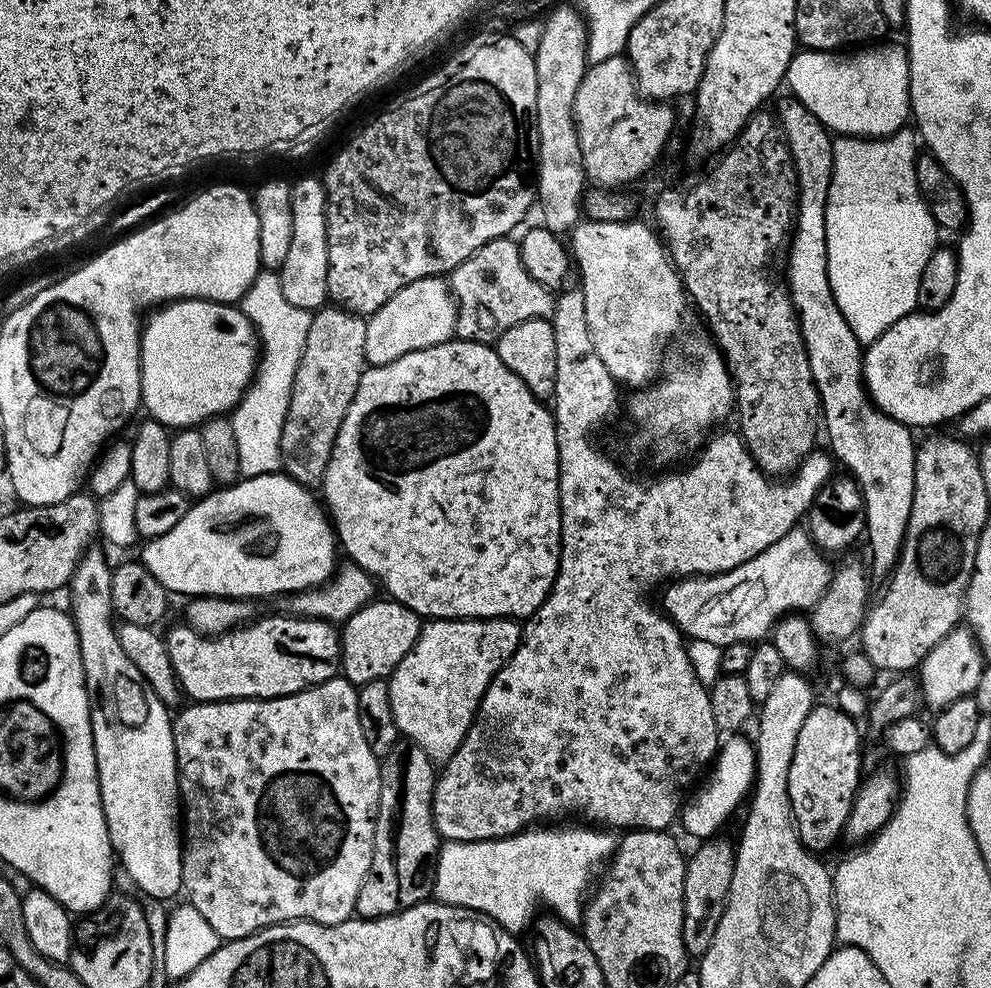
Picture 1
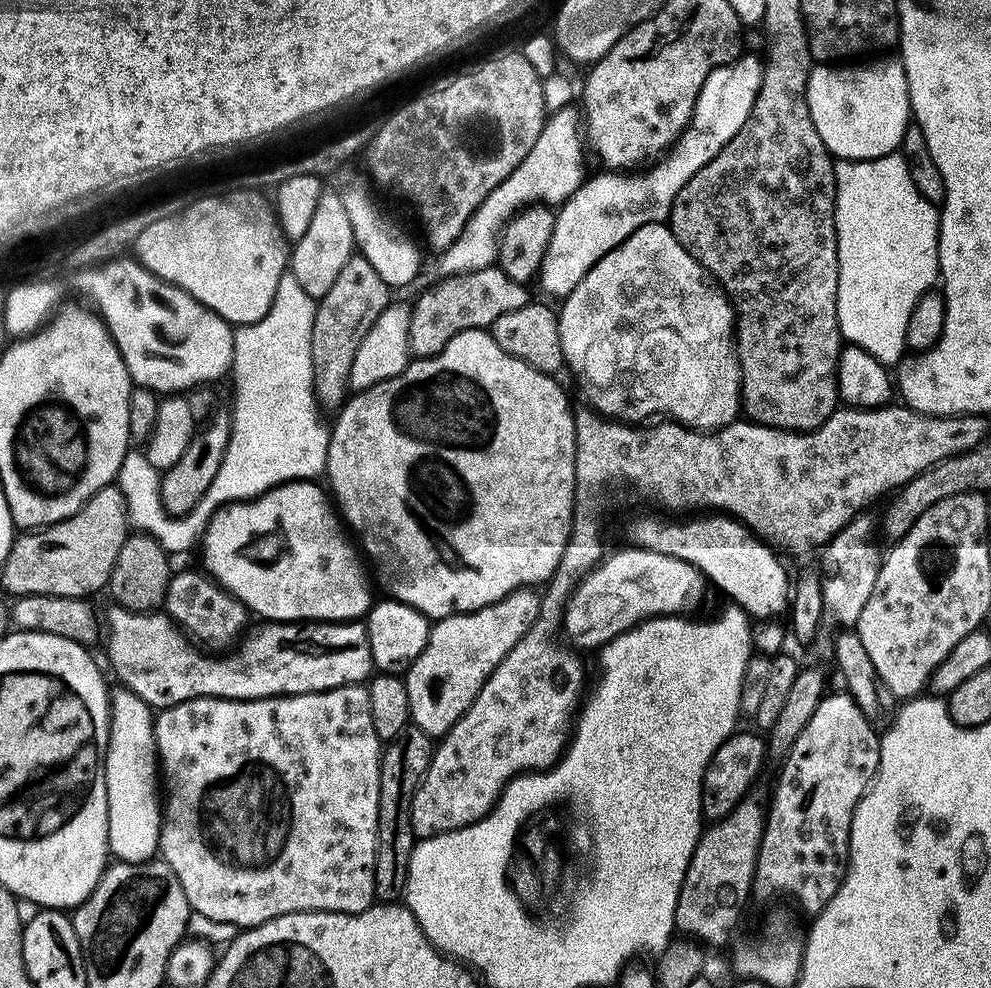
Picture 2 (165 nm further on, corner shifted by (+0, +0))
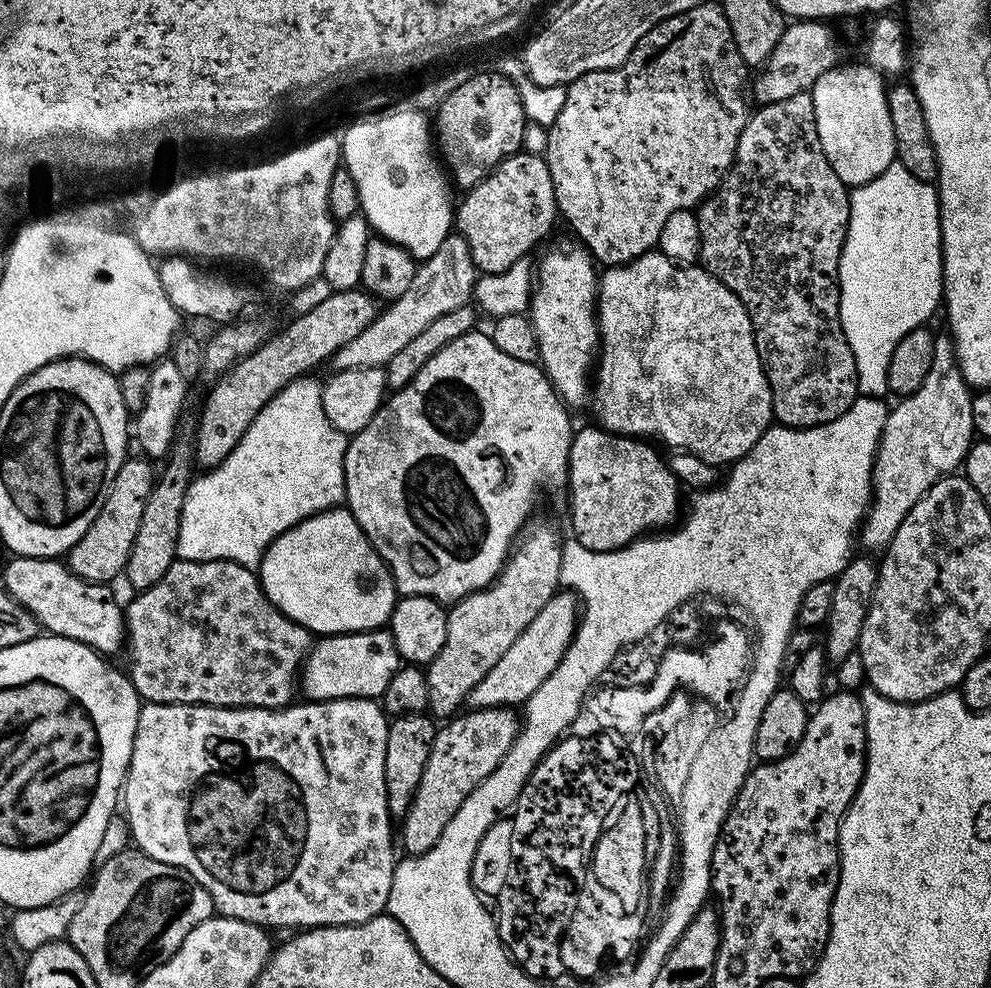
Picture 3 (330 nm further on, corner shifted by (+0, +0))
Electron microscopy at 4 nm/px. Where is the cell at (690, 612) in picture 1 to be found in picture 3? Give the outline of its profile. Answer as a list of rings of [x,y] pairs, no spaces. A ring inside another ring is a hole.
[[[571,590],[557,591],[555,596],[538,610],[538,615],[518,634],[514,646],[498,658],[498,666],[470,690],[466,701],[469,709],[473,708],[502,708],[505,706],[523,705],[550,678],[554,666],[562,662],[564,652],[570,646],[572,637],[576,635],[576,626],[578,623],[578,597]]]

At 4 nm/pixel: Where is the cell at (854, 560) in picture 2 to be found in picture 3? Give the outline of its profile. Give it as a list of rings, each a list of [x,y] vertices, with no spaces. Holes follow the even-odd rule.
[[[937,335],[934,344],[934,359],[930,366],[929,374],[922,382],[922,386],[914,394],[901,397],[891,407],[887,420],[883,426],[883,434],[880,436],[880,444],[877,448],[876,459],[872,467],[873,497],[870,507],[865,513],[865,519],[861,525],[858,540],[867,547],[867,551],[885,549],[889,541],[898,530],[898,526],[905,520],[906,514],[913,509],[930,486],[950,473],[953,473],[967,459],[968,452],[975,439],[973,426],[973,391],[965,382],[961,368],[957,364],[955,345],[949,335]]]

